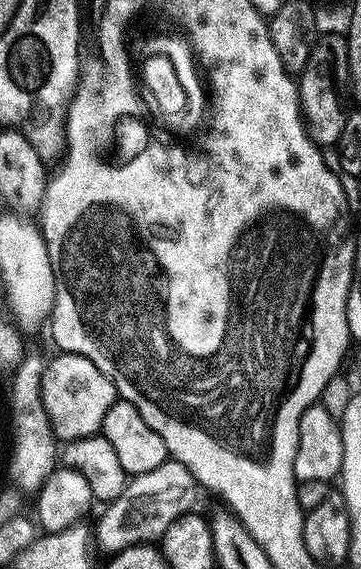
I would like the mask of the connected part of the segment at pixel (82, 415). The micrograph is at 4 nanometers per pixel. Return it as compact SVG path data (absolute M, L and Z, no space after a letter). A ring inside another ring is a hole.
M58 352L51 362L45 363L42 380L43 383L58 382L45 391L46 415L54 428L55 435L67 434L67 439L85 438L95 432L101 431L102 417L110 410L111 379L104 373L101 365L90 359L86 354L73 354L71 352Z

